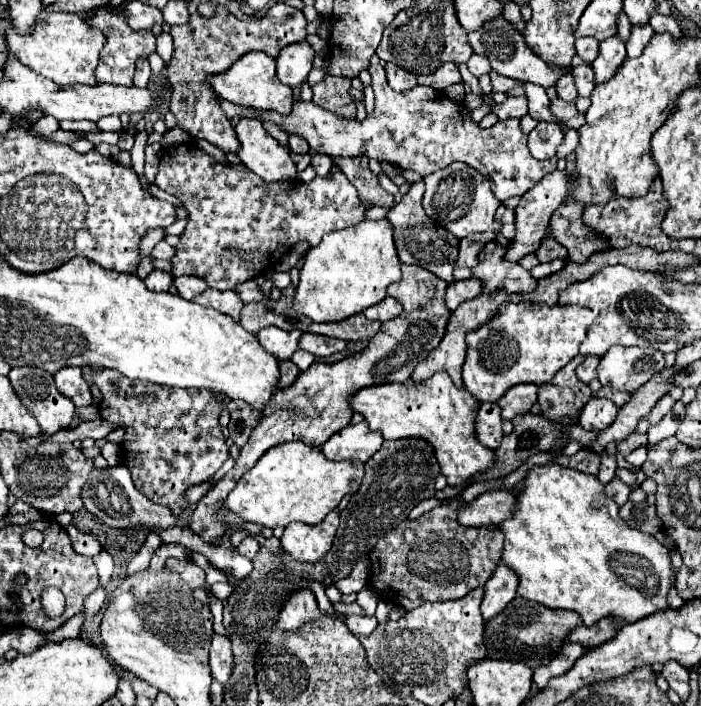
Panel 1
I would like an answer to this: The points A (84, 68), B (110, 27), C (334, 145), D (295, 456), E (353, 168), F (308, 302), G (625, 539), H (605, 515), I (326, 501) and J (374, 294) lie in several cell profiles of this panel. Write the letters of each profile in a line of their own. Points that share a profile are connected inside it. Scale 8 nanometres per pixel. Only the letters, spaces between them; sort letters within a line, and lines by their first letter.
A
B
C
D I
E
F J
G H

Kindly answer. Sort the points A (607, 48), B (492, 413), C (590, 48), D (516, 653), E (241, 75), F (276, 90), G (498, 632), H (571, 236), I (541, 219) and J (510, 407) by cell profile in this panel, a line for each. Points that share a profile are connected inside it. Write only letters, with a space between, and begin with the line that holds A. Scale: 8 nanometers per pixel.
A
B
C
D G
E F
H
I
J

